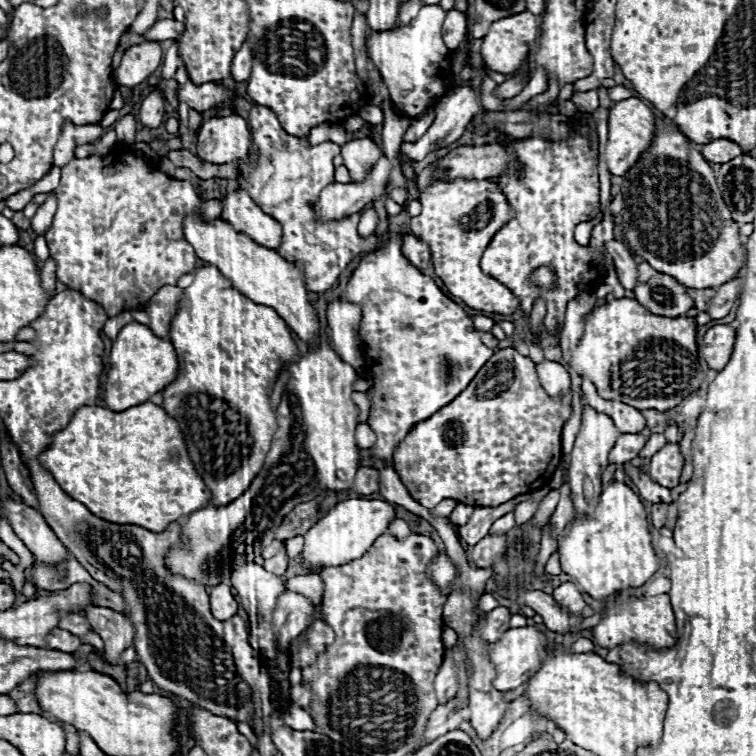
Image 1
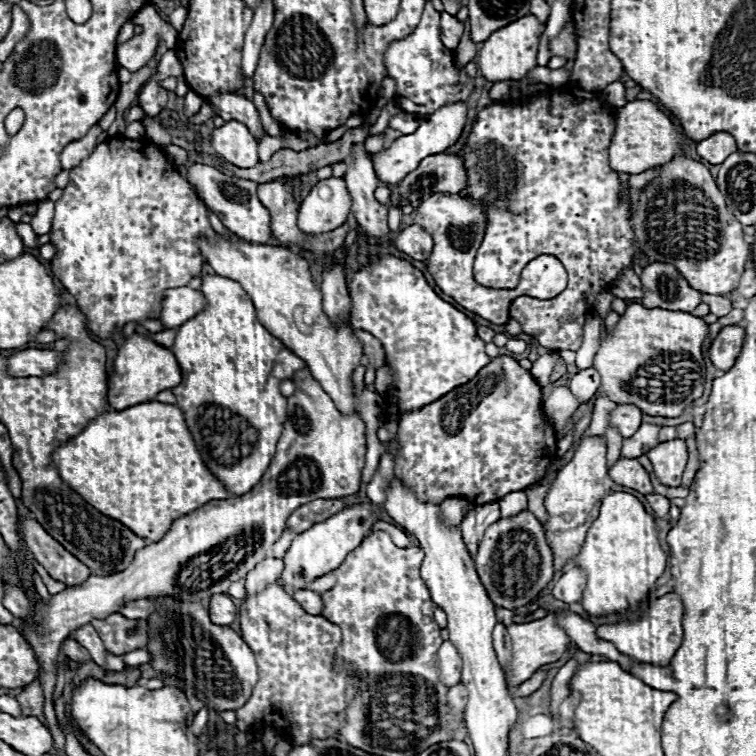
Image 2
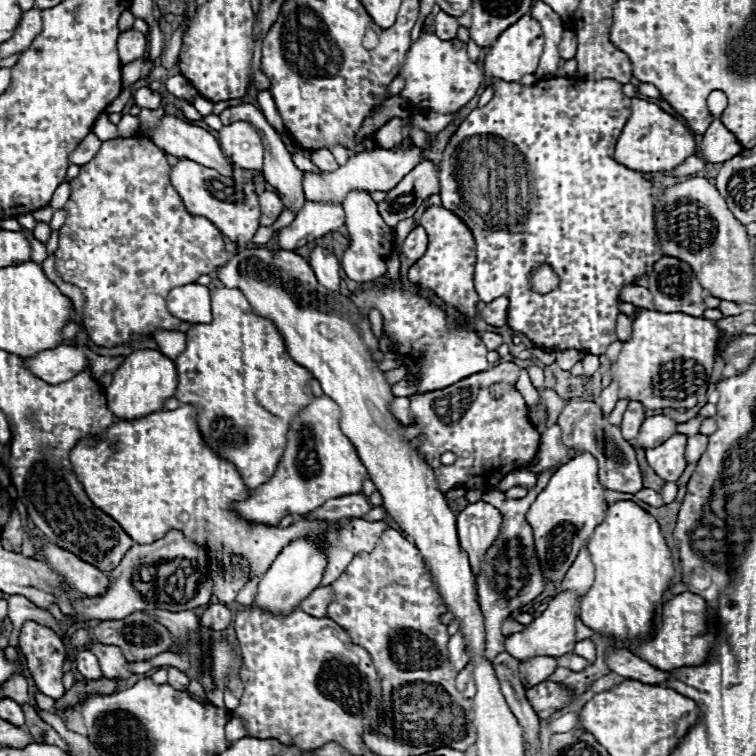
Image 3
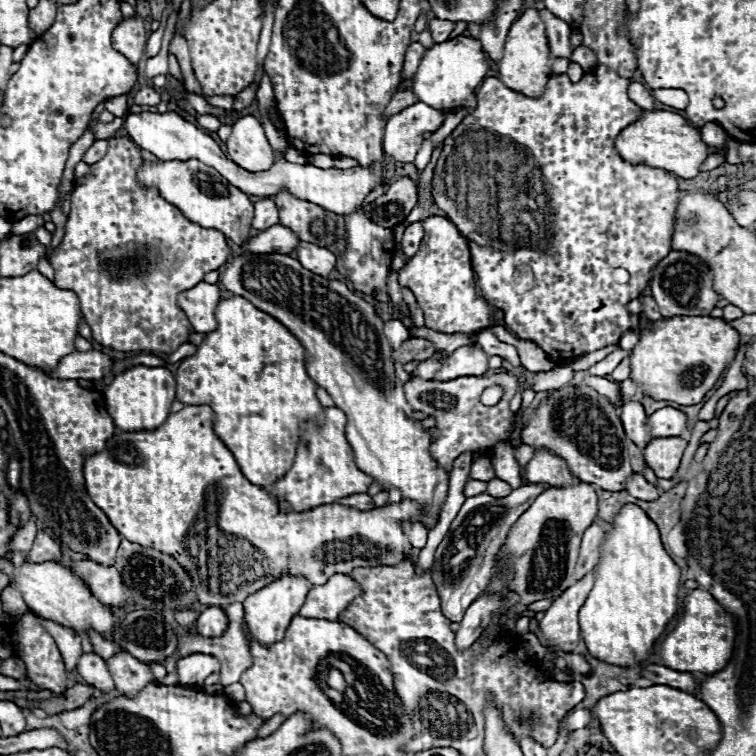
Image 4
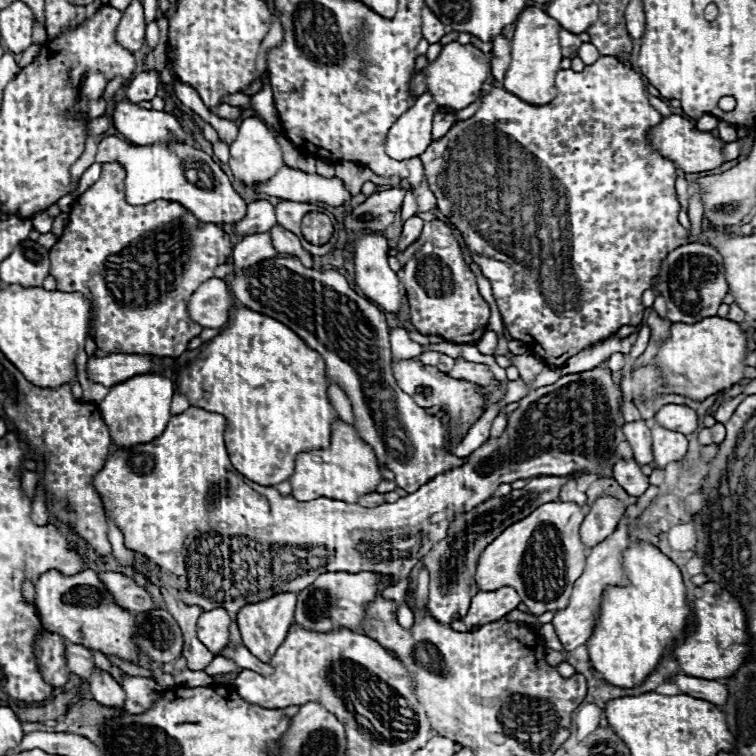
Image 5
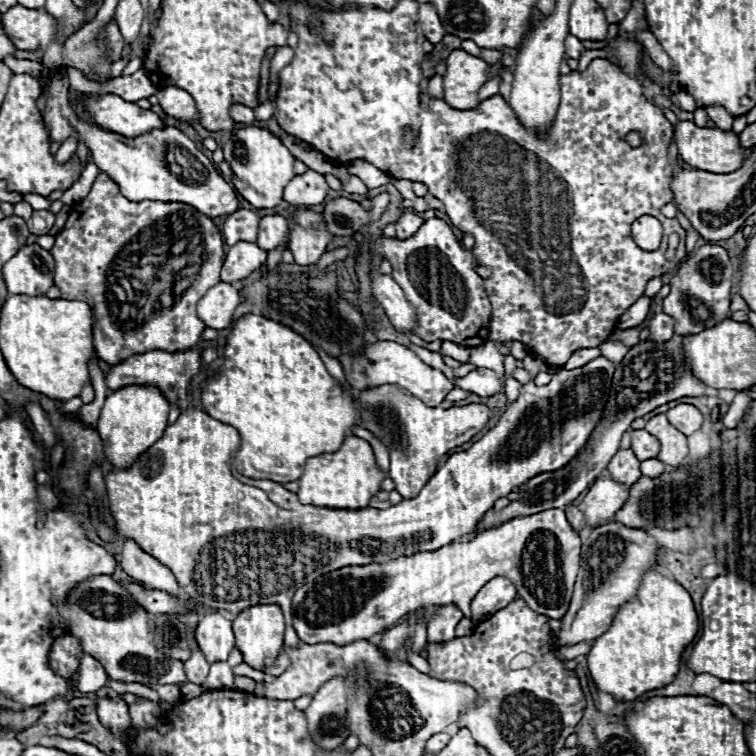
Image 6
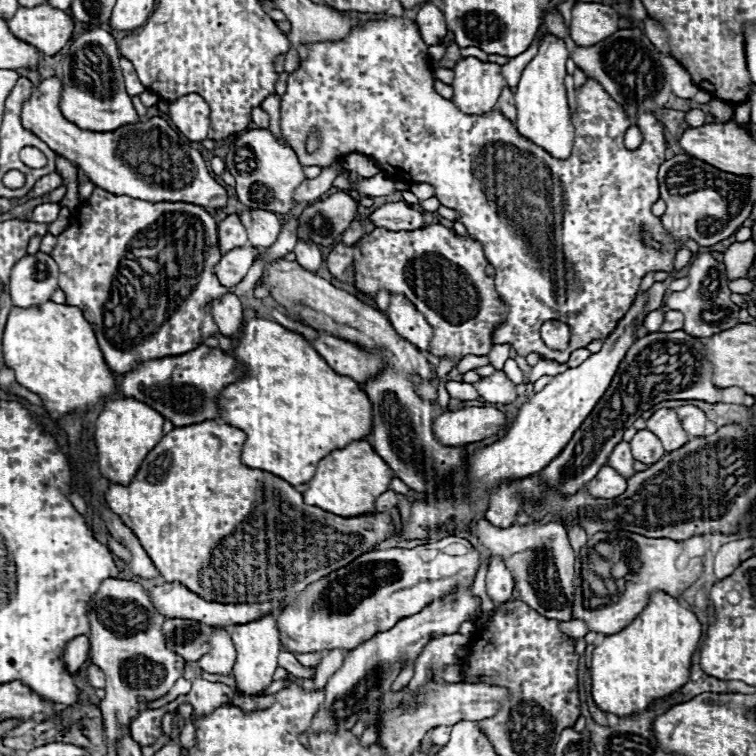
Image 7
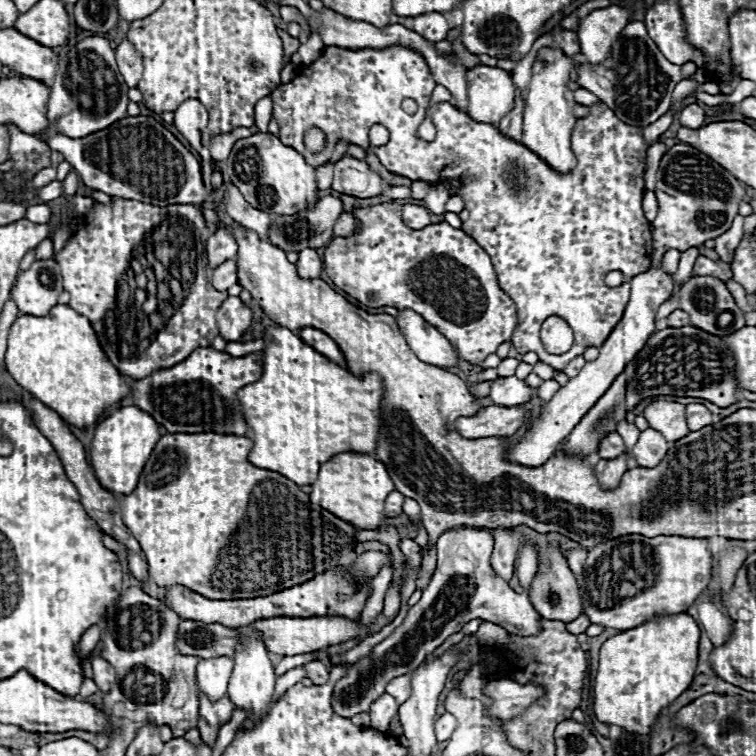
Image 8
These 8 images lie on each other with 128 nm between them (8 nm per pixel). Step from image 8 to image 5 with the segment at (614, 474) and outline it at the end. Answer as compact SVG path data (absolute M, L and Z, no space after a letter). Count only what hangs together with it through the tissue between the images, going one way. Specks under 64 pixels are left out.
M602 496L592 504L580 528L580 536L586 550L594 548L616 530L622 512L624 512L624 506L616 498Z

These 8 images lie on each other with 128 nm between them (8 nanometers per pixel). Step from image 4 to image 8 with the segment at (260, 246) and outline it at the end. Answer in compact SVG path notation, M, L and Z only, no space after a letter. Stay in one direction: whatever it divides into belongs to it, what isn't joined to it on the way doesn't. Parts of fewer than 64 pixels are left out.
M226 260L220 266L214 268L214 280L212 284L216 290L228 290L236 284L236 260Z

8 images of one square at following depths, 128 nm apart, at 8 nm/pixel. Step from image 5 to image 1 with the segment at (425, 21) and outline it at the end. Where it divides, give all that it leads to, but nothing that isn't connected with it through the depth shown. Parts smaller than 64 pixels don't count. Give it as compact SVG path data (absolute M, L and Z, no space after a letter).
M450 10L444 20L444 42L450 50L456 50L466 36L466 16L458 10Z

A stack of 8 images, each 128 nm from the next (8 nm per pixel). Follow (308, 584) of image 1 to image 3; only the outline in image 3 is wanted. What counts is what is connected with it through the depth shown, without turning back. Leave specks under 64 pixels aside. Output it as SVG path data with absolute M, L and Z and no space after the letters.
M184 404L176 410L158 410L158 412L152 412L148 416L134 418L134 420L120 420L118 418L100 436L82 438L70 450L68 458L70 458L70 464L72 464L72 470L78 478L78 482L84 486L84 492L94 502L94 506L98 506L100 510L110 514L126 530L126 534L134 542L152 544L152 542L164 538L164 534L172 528L184 530L184 534L196 542L204 542L204 544L208 542L212 556L218 556L222 560L222 570L224 570L222 578L218 578L214 562L212 562L210 570L212 570L212 576L216 580L214 598L218 602L224 602L224 604L234 602L238 592L242 590L242 586L250 578L266 572L270 568L274 556L280 554L280 548L284 548L288 542L292 542L296 538L326 532L330 562L326 566L322 586L330 586L344 572L344 568L354 558L354 554L372 552L380 534L388 528L384 522L366 522L362 518L352 518L352 520L348 518L348 520L340 522L340 530L330 530L330 522L324 522L324 520L308 522L302 518L302 520L296 520L288 528L256 526L256 524L248 524L248 522L240 520L232 512L232 502L244 500L246 496L250 496L250 490L246 490L246 486L242 484L242 478L234 470L234 466L230 462L214 456L214 452L206 446L206 442L202 440L202 436L198 432L198 426L196 426L194 406L190 406L190 404Z

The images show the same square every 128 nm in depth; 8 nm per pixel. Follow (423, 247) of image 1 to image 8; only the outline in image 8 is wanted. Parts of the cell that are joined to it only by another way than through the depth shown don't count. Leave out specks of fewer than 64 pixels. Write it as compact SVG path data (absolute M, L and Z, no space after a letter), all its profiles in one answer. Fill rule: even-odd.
M404 204L402 206L402 220L406 226L410 226L414 230L420 230L420 228L430 224L428 210L424 206L416 206L416 204ZM342 214L334 226L334 236L340 236L340 238L348 238L352 234L356 234L360 228L360 222L352 216L352 214Z

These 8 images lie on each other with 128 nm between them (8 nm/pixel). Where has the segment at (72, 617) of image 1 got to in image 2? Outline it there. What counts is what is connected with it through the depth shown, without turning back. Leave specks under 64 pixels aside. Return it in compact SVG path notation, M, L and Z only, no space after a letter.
M84 624L84 626L76 628L76 630L72 632L72 636L80 642L80 646L84 646L84 648L90 652L92 660L94 660L98 666L104 668L104 656L106 656L108 652L106 652L102 640L98 638L94 626L92 626L92 624Z

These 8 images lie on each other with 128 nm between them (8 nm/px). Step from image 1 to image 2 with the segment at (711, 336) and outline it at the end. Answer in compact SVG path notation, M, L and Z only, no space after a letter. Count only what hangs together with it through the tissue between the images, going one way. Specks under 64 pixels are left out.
M726 326L718 332L708 348L708 358L718 370L730 370L740 354L744 342L744 330L740 326Z

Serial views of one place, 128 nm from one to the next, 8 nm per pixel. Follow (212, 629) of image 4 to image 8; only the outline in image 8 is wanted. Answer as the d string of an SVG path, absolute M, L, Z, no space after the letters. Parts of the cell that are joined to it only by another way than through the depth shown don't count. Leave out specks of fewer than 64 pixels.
M228 656L206 658L198 662L198 686L210 698L222 698L228 688L234 660Z

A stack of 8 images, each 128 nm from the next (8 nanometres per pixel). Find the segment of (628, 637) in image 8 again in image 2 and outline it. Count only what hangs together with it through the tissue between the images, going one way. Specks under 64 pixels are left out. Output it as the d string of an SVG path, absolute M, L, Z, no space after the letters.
M610 492L604 496L600 516L592 522L586 540L572 562L586 574L582 598L586 612L590 616L604 616L638 606L664 572L666 554L660 548L656 524L652 516L646 514L642 502L626 492Z

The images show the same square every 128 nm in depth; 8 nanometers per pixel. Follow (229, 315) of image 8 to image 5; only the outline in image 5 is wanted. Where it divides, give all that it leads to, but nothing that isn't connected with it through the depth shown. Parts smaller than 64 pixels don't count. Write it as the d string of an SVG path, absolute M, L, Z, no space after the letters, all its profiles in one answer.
M220 278L204 282L188 300L190 318L202 328L222 328L228 322L228 312L234 306L228 284Z

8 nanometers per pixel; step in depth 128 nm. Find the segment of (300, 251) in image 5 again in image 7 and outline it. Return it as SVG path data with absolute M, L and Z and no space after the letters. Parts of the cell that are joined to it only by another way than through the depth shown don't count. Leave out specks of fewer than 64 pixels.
M250 210L240 214L246 230L250 244L256 248L268 248L276 242L276 236L280 234L282 222L274 212L268 210Z

